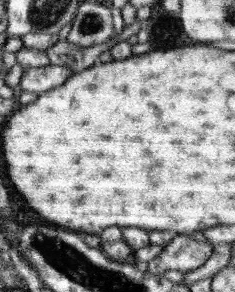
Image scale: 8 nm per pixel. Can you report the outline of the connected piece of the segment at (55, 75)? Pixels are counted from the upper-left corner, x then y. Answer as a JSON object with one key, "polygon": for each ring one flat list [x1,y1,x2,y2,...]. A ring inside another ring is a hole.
{"polygon":[[49,63,42,67,26,67,23,71,20,88,35,95,42,95,44,92,52,91,67,83,75,74,72,68]]}

